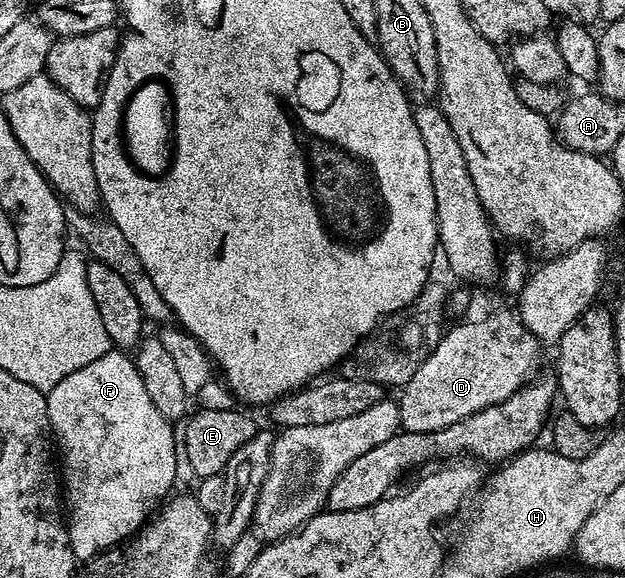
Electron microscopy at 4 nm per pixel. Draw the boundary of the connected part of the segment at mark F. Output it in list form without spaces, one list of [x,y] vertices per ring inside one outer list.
[[[111,350],[103,354],[103,358],[87,362],[83,370],[67,374],[67,378],[60,380],[47,393],[45,401],[52,439],[59,452],[61,447],[65,455],[63,496],[67,501],[69,545],[74,561],[84,562],[128,540],[174,491],[177,460],[179,464],[179,440],[173,437],[174,425],[165,420],[151,403],[147,389],[143,386],[143,378],[139,378],[136,363],[120,350]]]

